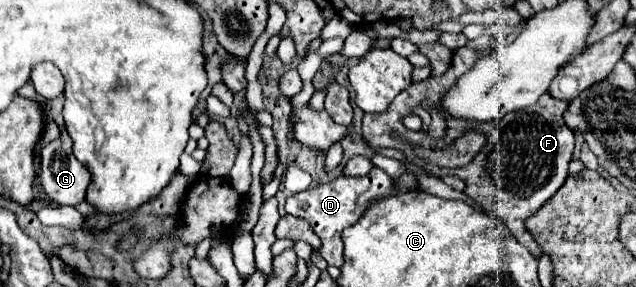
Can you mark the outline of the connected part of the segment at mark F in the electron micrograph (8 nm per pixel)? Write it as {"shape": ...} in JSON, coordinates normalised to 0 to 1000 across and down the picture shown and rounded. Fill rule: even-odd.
{"shape":[[[855,324],[843,366],[799,394],[786,422],[761,429],[755,463],[764,470],[764,505],[733,582],[692,582],[692,610],[717,610],[733,631],[730,672],[796,777],[808,826],[843,895],[849,895],[849,854],[840,847],[836,819],[824,798],[824,763],[846,735],[893,617],[893,568],[903,526],[903,463],[887,429],[884,401],[890,380],[890,352]]]}

